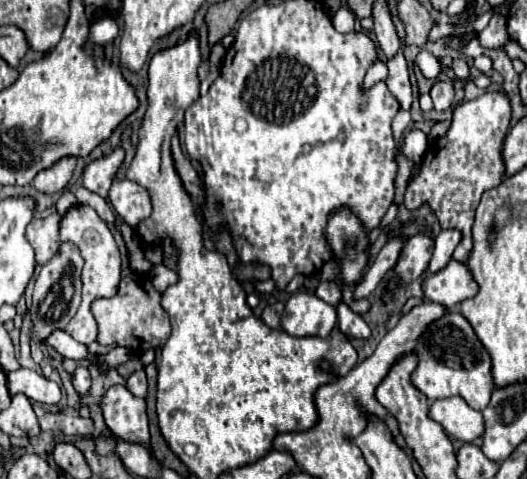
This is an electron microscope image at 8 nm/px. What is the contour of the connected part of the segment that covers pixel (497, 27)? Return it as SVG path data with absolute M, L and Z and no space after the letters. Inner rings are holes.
M491 16L489 26L479 34L483 48L501 48L507 44L509 36L505 30L505 18L503 16Z

